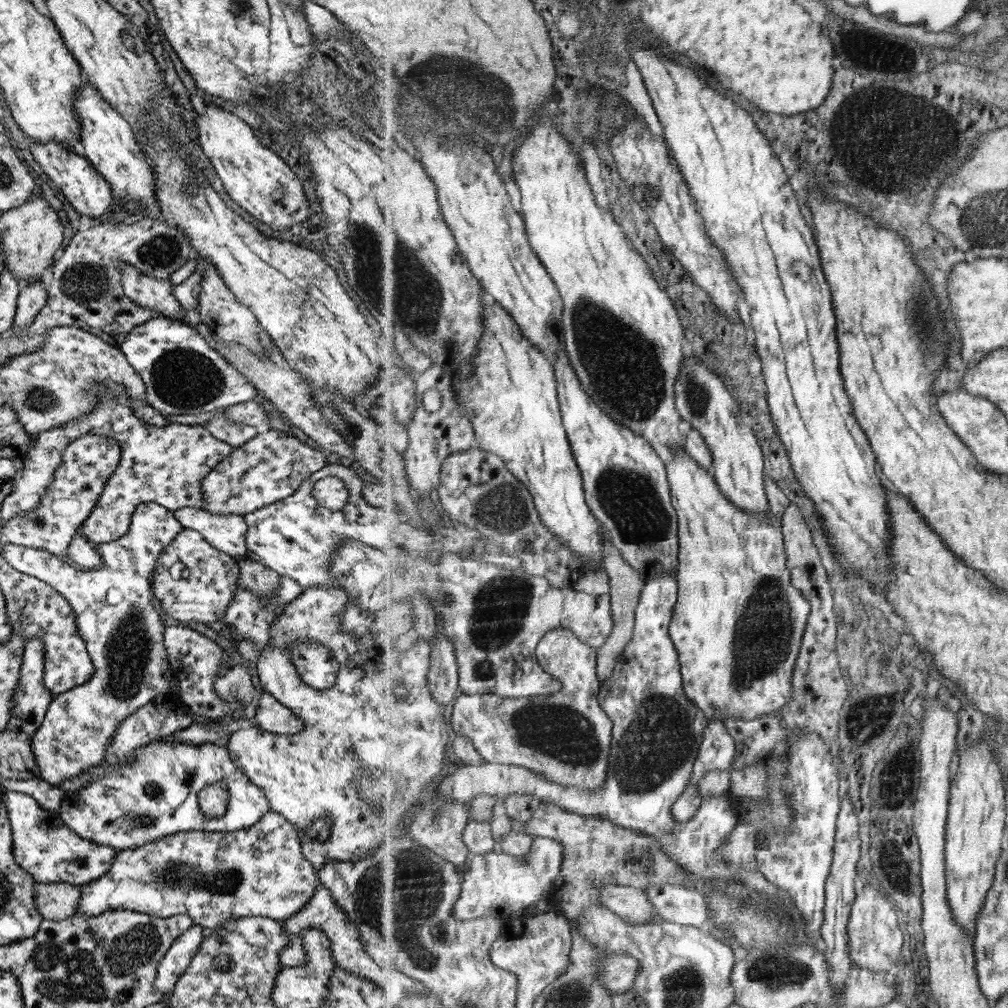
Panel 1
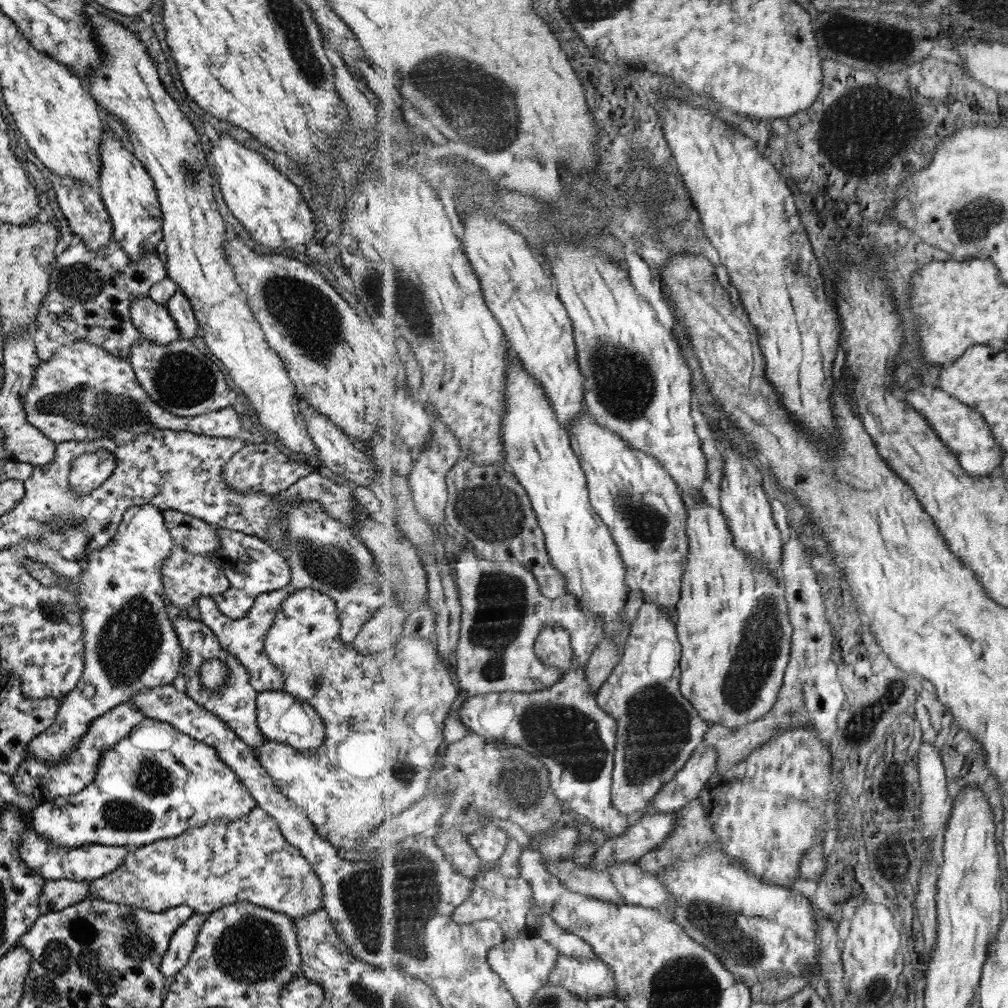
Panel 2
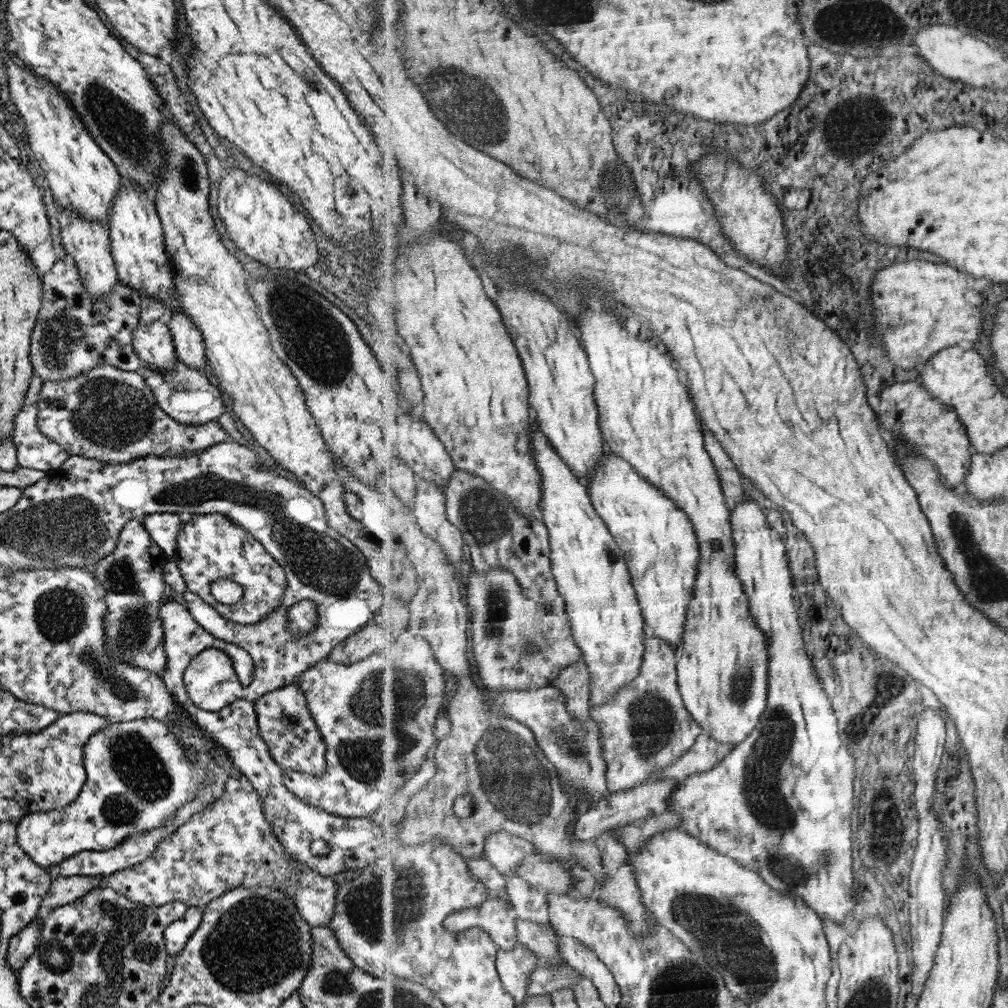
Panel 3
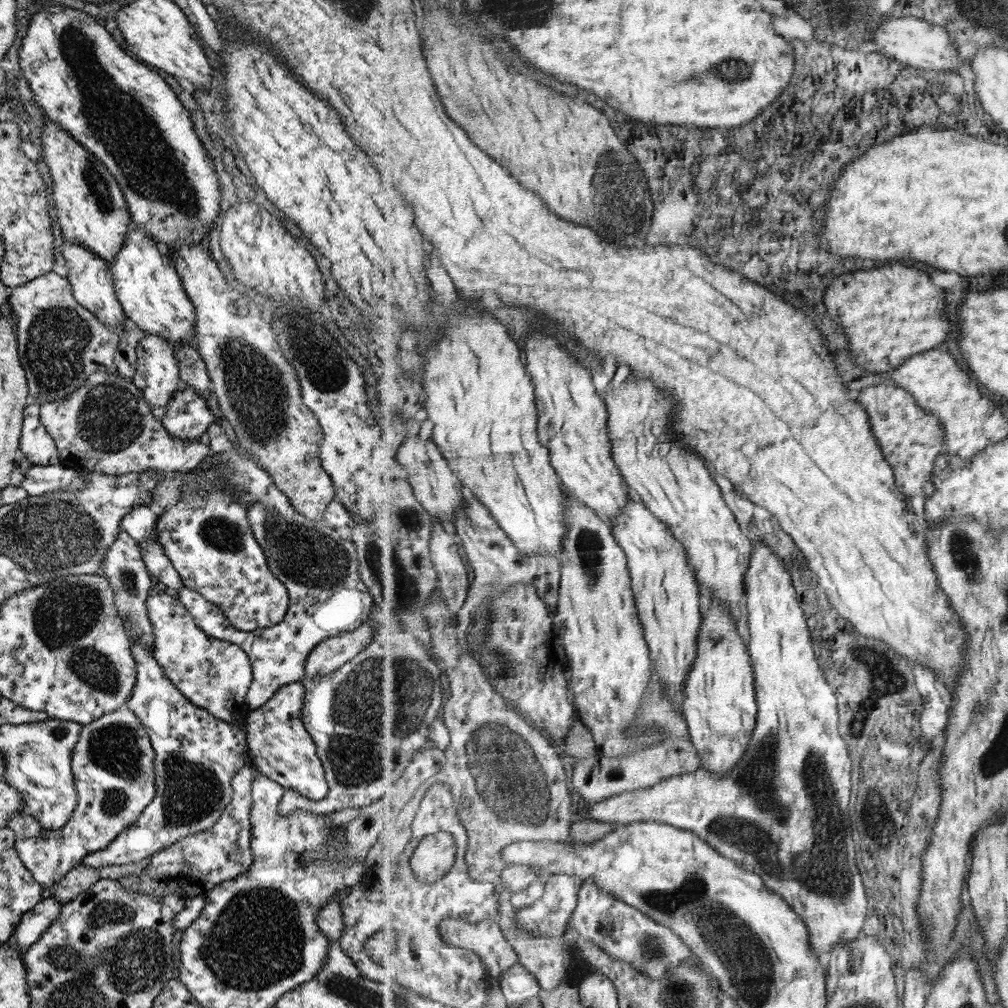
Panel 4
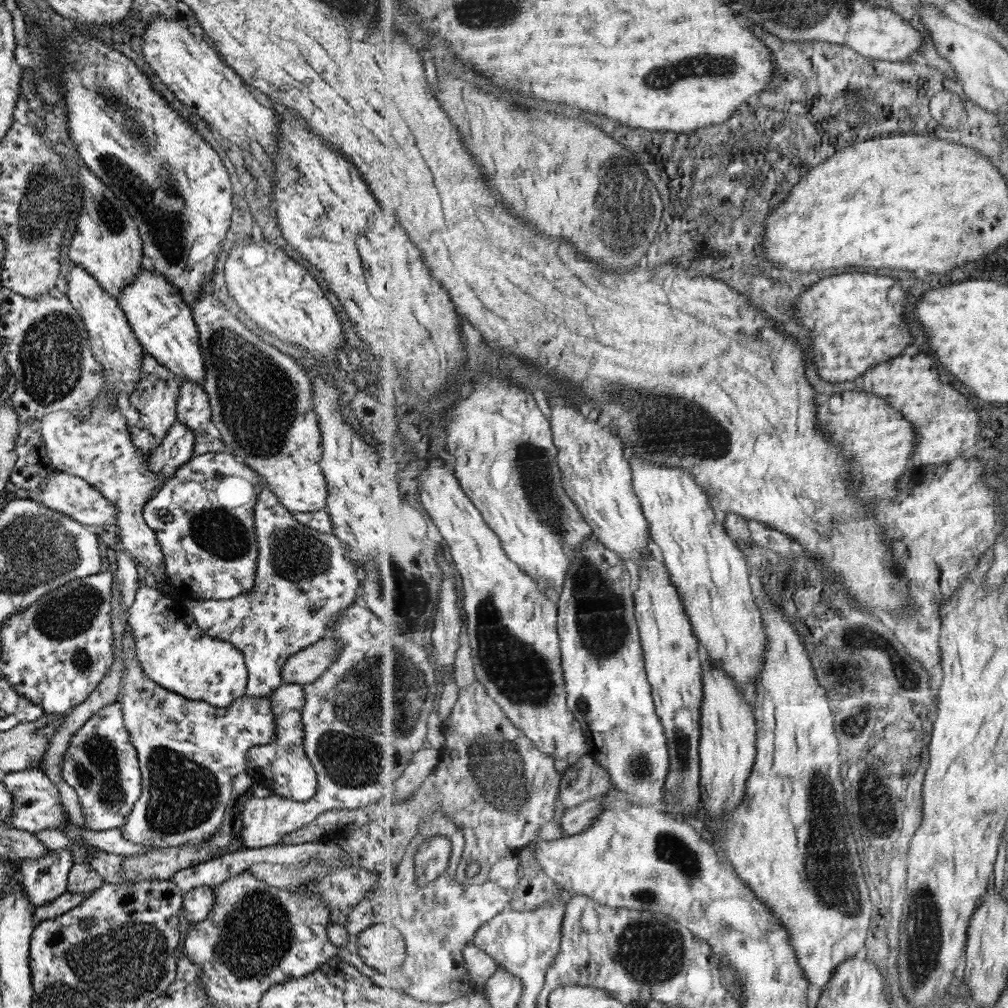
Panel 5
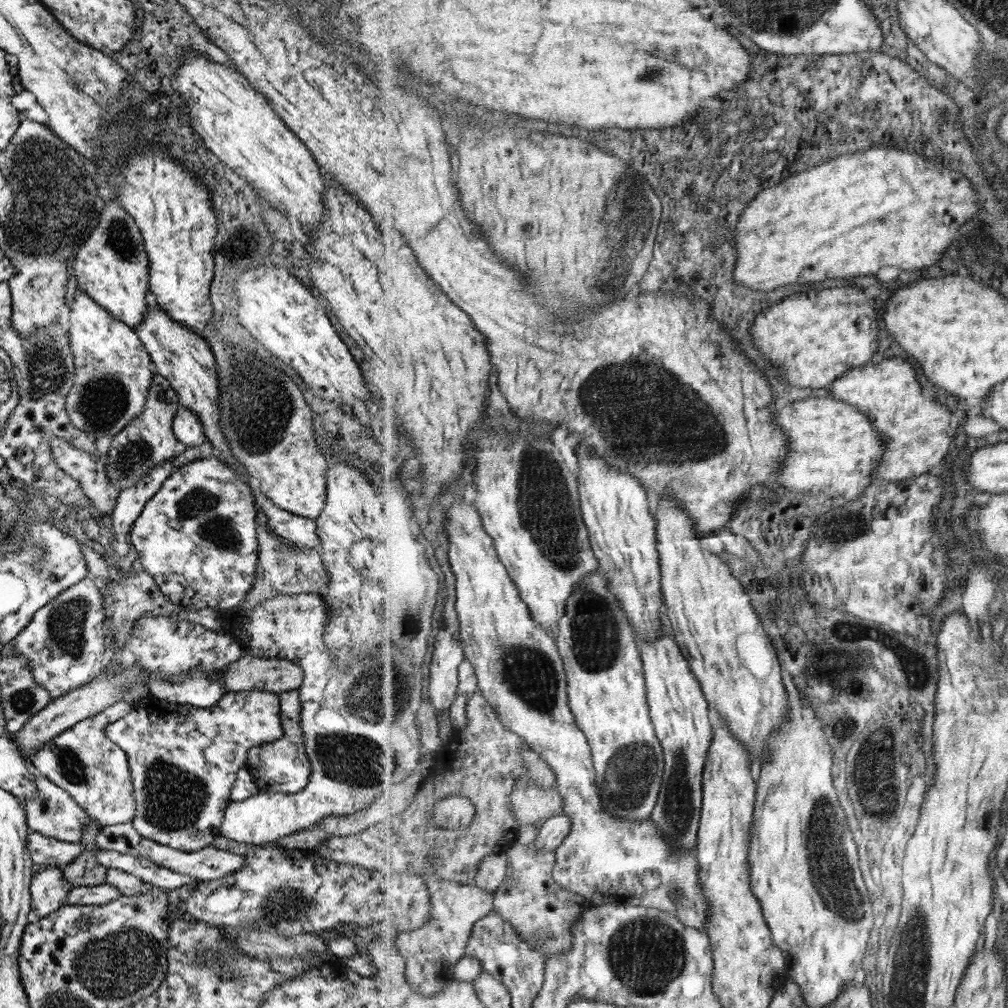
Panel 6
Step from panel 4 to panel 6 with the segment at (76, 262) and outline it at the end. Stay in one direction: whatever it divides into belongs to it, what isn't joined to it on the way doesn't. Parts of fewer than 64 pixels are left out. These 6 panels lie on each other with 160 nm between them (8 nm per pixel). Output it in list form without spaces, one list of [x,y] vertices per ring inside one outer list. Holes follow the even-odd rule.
[[[77,288],[74,295],[69,303],[67,328],[74,377],[65,395],[64,409],[70,423],[88,437],[111,438],[141,414],[151,384],[152,360],[133,328],[115,320],[82,290]]]

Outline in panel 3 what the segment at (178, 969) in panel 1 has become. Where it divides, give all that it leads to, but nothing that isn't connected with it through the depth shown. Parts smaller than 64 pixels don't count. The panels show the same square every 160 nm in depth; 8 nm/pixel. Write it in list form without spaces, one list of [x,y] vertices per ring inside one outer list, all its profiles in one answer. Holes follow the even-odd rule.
[[[187,907],[184,915],[165,927],[162,932],[166,954],[177,954],[193,934],[202,917],[201,907]]]

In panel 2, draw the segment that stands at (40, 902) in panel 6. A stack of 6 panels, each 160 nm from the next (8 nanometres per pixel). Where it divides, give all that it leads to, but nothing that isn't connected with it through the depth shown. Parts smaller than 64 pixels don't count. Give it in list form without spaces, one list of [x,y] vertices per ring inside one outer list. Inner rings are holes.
[[[153,719],[140,720],[117,741],[97,763],[90,783],[79,793],[41,803],[30,811],[30,826],[42,838],[66,849],[81,845],[140,847],[164,838],[173,838],[191,827],[211,821],[234,821],[255,807],[232,770],[216,757],[215,749]]]

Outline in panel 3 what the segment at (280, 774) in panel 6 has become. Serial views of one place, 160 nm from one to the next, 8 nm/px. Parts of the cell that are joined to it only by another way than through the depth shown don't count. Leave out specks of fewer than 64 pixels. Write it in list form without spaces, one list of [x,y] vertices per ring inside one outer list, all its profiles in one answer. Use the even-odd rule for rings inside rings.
[[[293,682],[262,694],[253,702],[258,735],[266,744],[270,759],[280,769],[290,769],[319,778],[325,770],[324,742],[316,730],[304,694]]]

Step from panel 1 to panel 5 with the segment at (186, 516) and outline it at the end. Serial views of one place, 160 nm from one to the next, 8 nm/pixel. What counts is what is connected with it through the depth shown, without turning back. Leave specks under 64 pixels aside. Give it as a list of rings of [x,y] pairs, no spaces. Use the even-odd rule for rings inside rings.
[[[52,469],[44,476],[44,480],[42,480],[42,484],[38,486],[37,490],[40,490],[39,502],[46,506],[47,509],[57,511],[61,515],[69,516],[69,518],[75,519],[77,523],[85,526],[117,526],[117,519],[115,519],[117,509],[108,500],[105,500],[105,497],[101,496],[98,490],[89,486],[88,482],[85,482],[78,476],[65,474],[59,470]]]

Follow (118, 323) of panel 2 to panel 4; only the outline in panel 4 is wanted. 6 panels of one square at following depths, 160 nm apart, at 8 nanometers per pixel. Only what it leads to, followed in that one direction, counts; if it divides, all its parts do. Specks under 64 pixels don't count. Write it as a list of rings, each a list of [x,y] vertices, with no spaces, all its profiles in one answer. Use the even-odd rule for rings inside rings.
[[[52,270],[47,274],[31,279],[23,286],[12,288],[6,298],[6,304],[10,306],[11,311],[15,312],[14,333],[17,358],[19,364],[23,367],[23,372],[25,372],[28,396],[36,404],[41,405],[44,402],[65,398],[68,394],[83,386],[85,379],[91,373],[116,373],[113,365],[113,353],[124,330],[125,322],[129,322],[125,314],[123,314],[124,322],[122,324],[107,328],[102,322],[98,321],[99,319],[95,315],[75,302],[66,277],[61,277]]]

